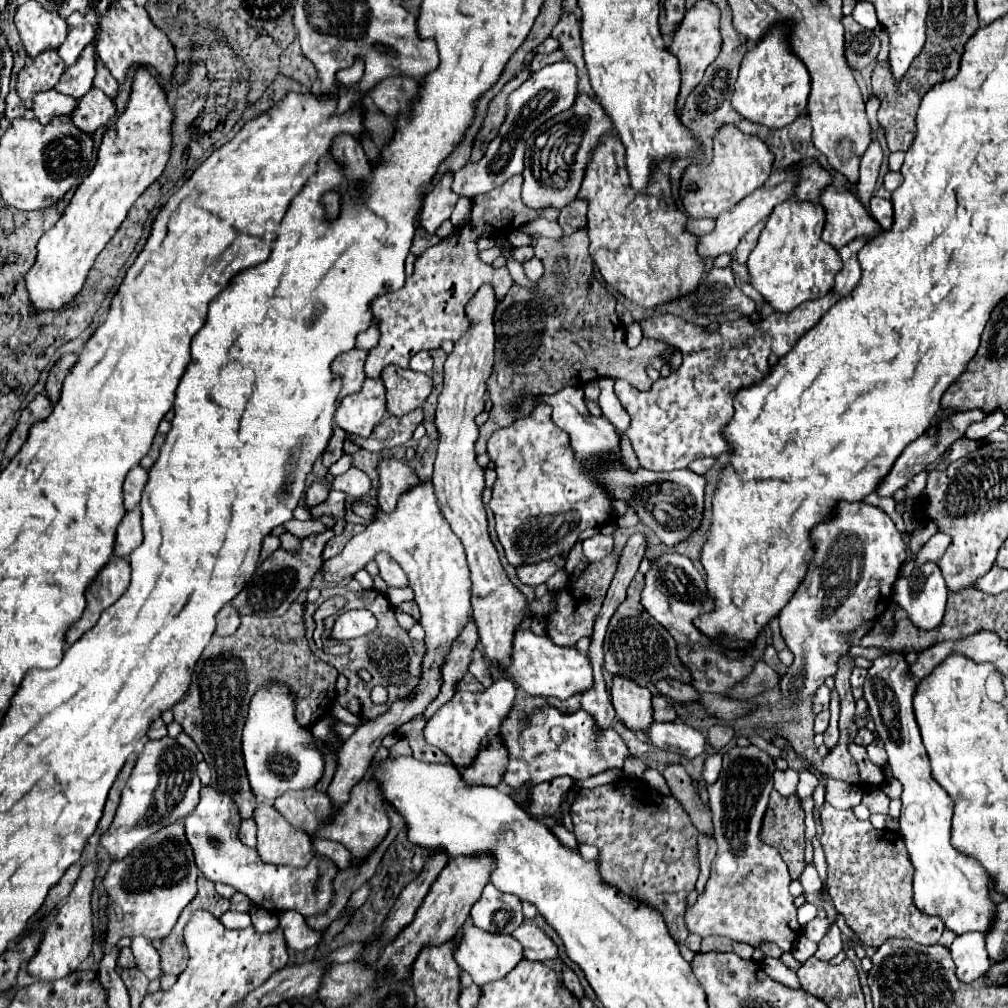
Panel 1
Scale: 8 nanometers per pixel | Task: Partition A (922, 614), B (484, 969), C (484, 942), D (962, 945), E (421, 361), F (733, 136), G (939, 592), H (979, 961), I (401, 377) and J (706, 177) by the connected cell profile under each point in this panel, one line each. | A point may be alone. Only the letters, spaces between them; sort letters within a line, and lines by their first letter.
A G
B C
D H
E
F J
I

